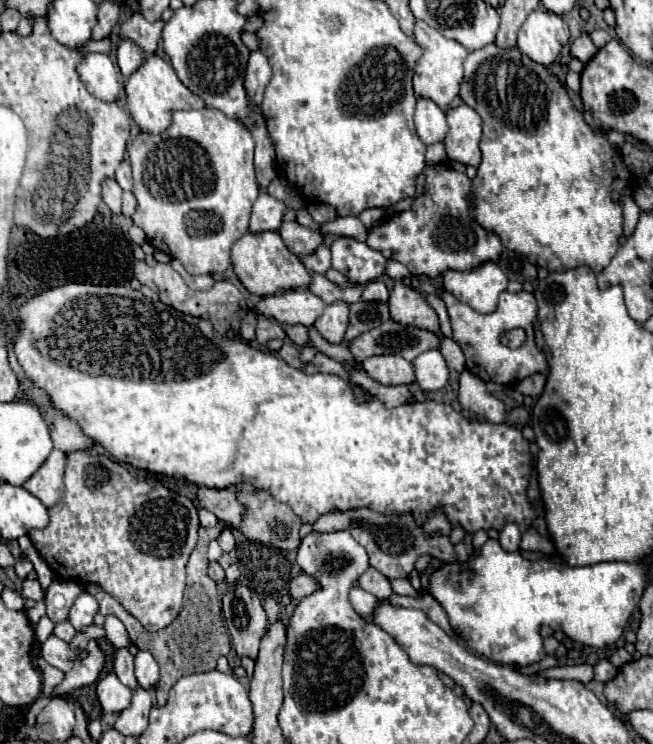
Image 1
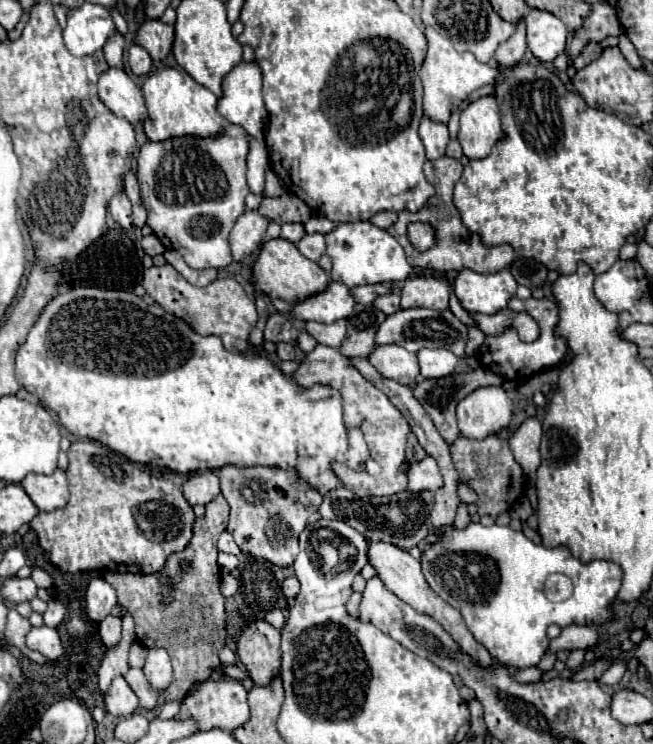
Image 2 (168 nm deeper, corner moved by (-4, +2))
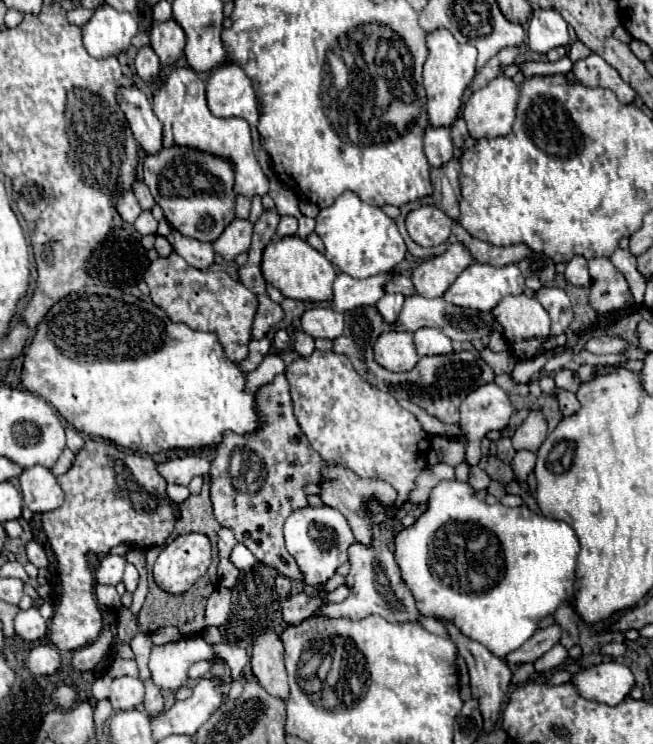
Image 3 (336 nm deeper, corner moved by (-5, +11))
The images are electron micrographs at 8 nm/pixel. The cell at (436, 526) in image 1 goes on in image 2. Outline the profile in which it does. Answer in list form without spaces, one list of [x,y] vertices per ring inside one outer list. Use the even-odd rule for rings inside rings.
[[[425,456],[421,462],[411,464],[409,476],[411,478],[409,478],[407,490],[411,490],[411,492],[441,488],[441,472],[439,472],[437,462],[431,456]]]

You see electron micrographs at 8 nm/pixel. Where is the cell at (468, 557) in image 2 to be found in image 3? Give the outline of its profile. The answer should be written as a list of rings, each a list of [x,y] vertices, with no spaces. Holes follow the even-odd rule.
[[[440,481],[440,485],[436,485],[432,489],[432,497],[428,501],[428,511],[424,515],[420,515],[420,519],[404,529],[398,537],[396,537],[396,563],[400,565],[400,571],[402,571],[402,579],[404,583],[410,587],[414,599],[416,599],[416,605],[418,609],[422,611],[422,615],[432,615],[432,617],[442,617],[442,619],[450,619],[454,625],[458,625],[458,629],[482,643],[484,647],[488,647],[496,657],[500,659],[506,659],[508,653],[520,649],[538,629],[538,623],[542,617],[546,615],[552,615],[556,613],[556,609],[562,605],[562,603],[570,603],[574,605],[574,587],[576,587],[576,555],[578,555],[578,537],[574,533],[574,529],[564,523],[564,521],[552,521],[552,519],[546,519],[542,515],[536,515],[532,513],[528,507],[506,507],[502,503],[496,503],[496,505],[486,505],[484,501],[480,501],[476,497],[476,491],[468,485],[468,483],[460,483],[460,481]]]

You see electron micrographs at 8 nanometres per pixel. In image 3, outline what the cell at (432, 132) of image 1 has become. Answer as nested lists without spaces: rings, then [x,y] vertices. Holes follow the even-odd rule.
[[[428,125],[424,131],[424,153],[432,167],[446,163],[454,153],[454,143],[448,127]]]

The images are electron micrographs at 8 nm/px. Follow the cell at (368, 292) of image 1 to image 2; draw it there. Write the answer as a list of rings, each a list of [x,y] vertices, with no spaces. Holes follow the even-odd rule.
[[[391,292],[391,294],[379,296],[379,298],[375,300],[375,308],[381,310],[383,314],[387,314],[387,316],[395,314],[397,310],[401,310],[401,308],[399,308],[399,292]]]

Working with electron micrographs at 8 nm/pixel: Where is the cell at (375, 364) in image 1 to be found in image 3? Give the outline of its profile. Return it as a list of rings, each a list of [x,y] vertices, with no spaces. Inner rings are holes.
[[[384,331],[374,343],[374,359],[388,371],[410,371],[418,363],[412,333]]]

